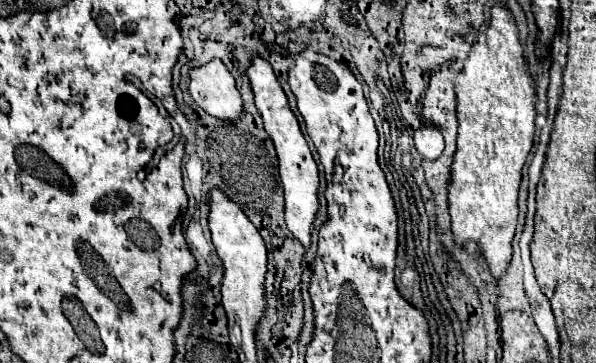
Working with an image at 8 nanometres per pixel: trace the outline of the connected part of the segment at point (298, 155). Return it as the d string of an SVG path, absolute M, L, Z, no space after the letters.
M254 57L252 65L248 69L248 77L252 81L252 91L256 95L256 107L262 115L266 133L274 141L274 147L276 147L276 153L278 153L280 177L282 177L284 197L286 197L286 225L292 231L292 235L308 249L310 247L310 229L312 229L312 223L314 223L316 213L318 213L320 177L318 177L316 161L310 153L310 147L306 143L302 131L300 131L296 115L288 107L286 93L282 91L282 85L278 83L268 61L264 61L262 57Z

